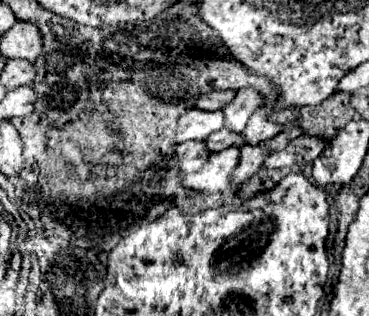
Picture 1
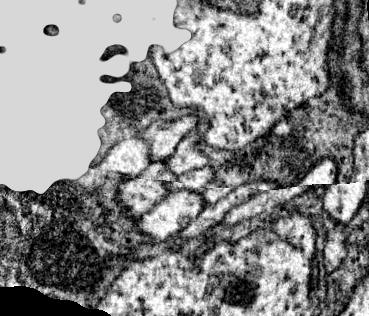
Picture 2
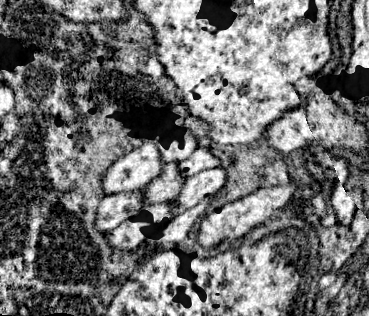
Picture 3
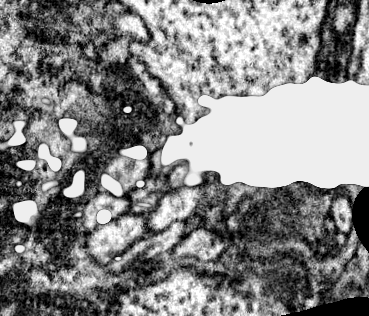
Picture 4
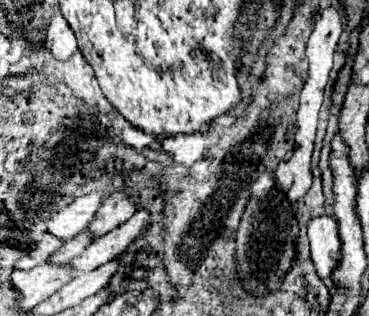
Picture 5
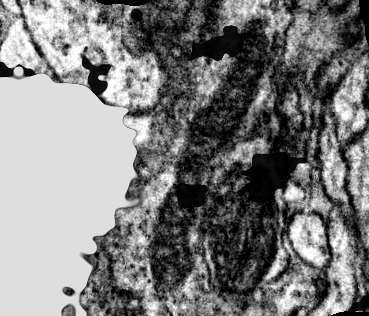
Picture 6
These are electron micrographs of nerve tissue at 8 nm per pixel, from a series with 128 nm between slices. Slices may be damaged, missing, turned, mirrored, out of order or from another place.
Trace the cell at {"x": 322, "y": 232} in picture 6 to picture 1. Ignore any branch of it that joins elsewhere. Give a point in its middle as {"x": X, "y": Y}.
{"x": 344, "y": 155}

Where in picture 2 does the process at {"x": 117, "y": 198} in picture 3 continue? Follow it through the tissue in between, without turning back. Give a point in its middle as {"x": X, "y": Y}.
{"x": 138, "y": 196}

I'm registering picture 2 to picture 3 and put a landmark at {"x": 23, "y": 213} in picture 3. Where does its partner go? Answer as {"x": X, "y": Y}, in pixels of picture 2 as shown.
{"x": 19, "y": 208}

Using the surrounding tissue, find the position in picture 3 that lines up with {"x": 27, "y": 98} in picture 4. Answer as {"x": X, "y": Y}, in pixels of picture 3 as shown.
{"x": 20, "y": 106}

